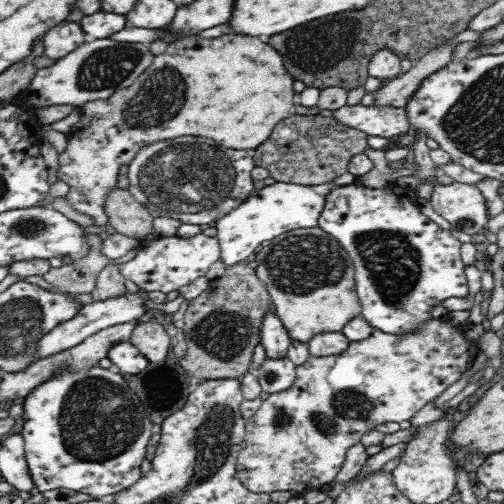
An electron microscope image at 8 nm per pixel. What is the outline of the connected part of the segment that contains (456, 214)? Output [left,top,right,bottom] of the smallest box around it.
[430,181,490,239]

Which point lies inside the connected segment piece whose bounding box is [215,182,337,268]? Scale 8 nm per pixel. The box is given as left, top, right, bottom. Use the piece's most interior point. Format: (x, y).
(282, 206)

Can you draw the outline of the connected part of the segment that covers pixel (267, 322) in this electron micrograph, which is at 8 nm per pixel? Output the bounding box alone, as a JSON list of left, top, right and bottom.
[261,307,290,357]

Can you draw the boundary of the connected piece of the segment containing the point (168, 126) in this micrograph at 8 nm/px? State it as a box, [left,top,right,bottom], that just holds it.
[57,34,296,231]

